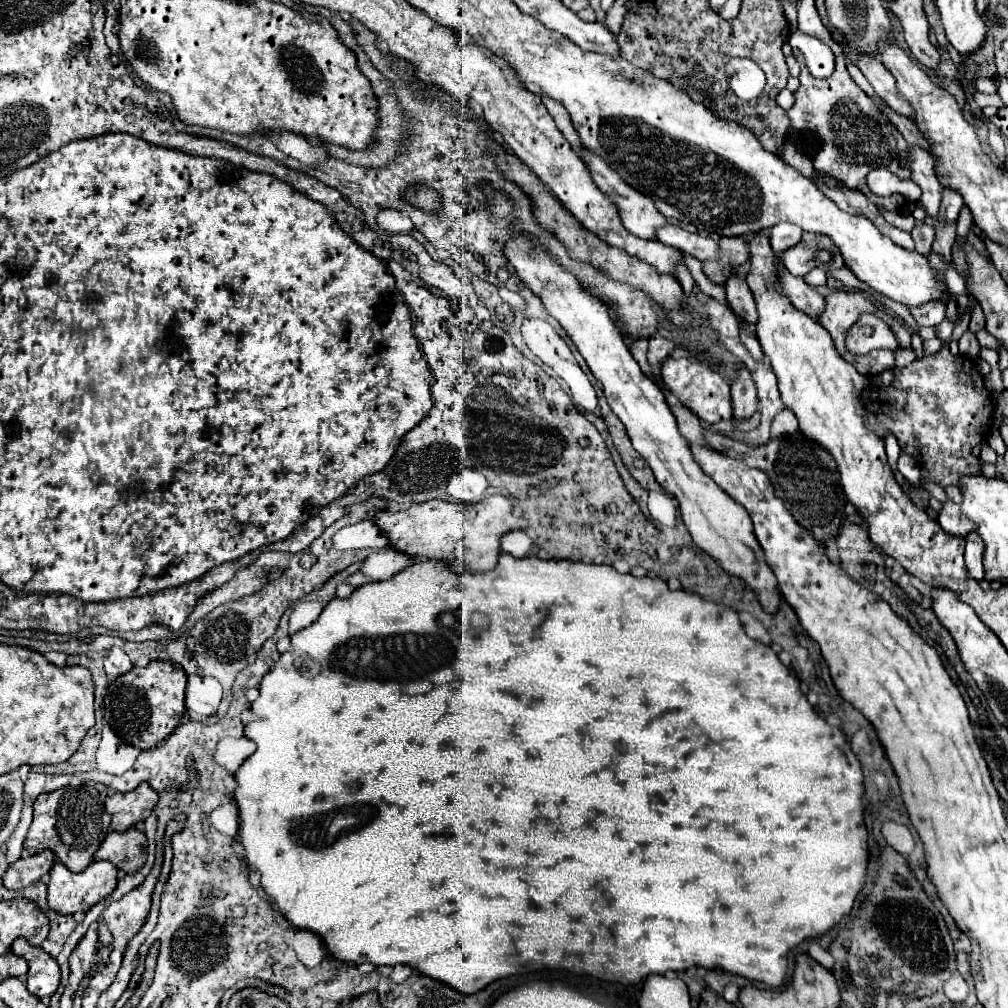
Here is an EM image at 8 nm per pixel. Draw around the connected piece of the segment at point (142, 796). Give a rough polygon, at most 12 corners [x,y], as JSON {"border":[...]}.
{"border":[[150,784],[106,798],[112,830],[146,820],[158,802]]}

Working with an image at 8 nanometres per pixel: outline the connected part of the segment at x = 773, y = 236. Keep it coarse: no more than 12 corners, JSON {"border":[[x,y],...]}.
{"border":[[784,222],[770,228],[770,244],[780,252],[798,244],[802,228]]}

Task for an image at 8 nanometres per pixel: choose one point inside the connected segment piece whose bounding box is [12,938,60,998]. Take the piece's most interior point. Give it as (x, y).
(43, 978)

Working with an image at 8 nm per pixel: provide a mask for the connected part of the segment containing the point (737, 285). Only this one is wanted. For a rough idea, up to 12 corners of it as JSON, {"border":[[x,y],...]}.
{"border":[[732,276],[726,300],[746,324],[758,322],[756,304],[744,278]]}

